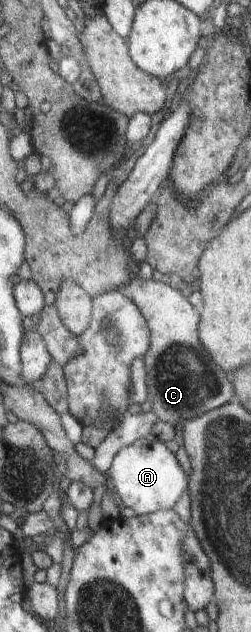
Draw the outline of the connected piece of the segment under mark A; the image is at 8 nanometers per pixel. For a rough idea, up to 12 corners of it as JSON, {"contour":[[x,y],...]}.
{"contour":[[149,435],[106,475],[136,516],[174,509],[188,477]]}

